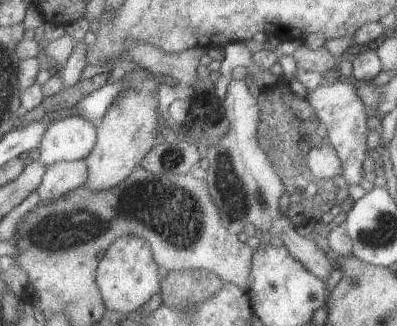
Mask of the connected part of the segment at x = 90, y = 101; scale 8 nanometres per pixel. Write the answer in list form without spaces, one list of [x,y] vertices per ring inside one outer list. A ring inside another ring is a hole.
[[[123,78],[117,79],[111,84],[105,84],[101,86],[98,90],[92,91],[85,97],[82,97],[79,101],[75,103],[74,107],[80,109],[81,117],[86,120],[94,122],[99,122],[104,116],[108,105],[111,105],[112,101],[115,101],[116,96],[118,96],[123,88]]]

